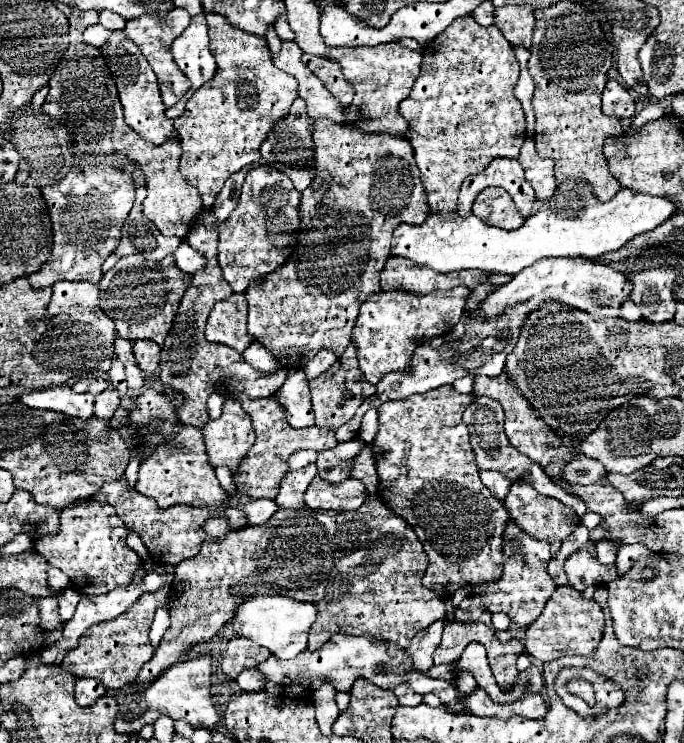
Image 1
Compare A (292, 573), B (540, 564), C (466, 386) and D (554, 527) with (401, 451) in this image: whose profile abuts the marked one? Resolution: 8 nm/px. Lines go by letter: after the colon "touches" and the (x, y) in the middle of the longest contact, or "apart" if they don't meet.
A: touches (422, 548)
B: touches (502, 558)
C: touches (459, 393)
D: touches (506, 509)

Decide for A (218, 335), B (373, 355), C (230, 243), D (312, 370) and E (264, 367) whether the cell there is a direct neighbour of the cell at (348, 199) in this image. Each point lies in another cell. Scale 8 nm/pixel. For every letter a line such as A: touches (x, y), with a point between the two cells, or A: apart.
A: touches (246, 319)
B: touches (358, 313)
C: touches (271, 270)
D: touches (318, 350)
E: touches (270, 353)

